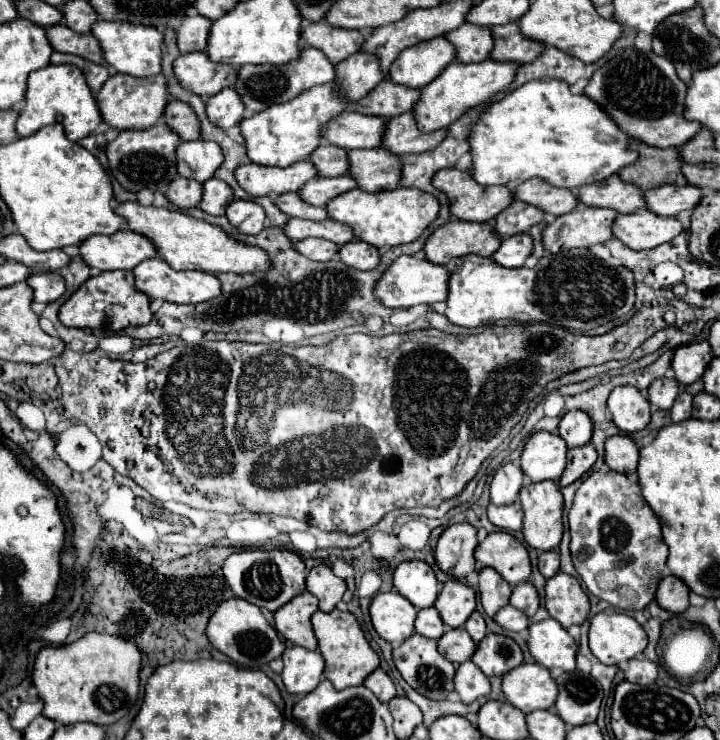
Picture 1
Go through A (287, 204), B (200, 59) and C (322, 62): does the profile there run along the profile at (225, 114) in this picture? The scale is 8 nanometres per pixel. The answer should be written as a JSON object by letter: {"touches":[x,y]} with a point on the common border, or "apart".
{"A":"apart","B":{"touches":[219,92]},"C":{"touches":[241,100]}}

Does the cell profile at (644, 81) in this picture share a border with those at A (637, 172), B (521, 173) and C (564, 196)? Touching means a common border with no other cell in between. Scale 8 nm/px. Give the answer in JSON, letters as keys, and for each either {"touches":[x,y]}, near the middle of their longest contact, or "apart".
{"A":{"touches":[655,145]},"B":{"touches":[609,114]},"C":"apart"}

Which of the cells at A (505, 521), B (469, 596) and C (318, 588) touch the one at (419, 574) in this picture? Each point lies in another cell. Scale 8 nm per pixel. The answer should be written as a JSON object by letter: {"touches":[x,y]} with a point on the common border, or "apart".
{"A":"apart","B":{"touches":[437,595]},"C":"apart"}

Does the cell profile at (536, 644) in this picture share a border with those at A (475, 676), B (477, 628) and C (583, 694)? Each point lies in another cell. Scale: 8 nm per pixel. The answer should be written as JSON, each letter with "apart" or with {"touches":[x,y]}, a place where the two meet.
{"A":"apart","B":"apart","C":{"touches":[567,671]}}

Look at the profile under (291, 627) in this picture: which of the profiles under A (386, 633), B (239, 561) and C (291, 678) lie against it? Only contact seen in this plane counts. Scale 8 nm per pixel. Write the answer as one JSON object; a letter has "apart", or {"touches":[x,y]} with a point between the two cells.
{"A":"apart","B":{"touches":[288,602]},"C":{"touches":[302,646]}}

